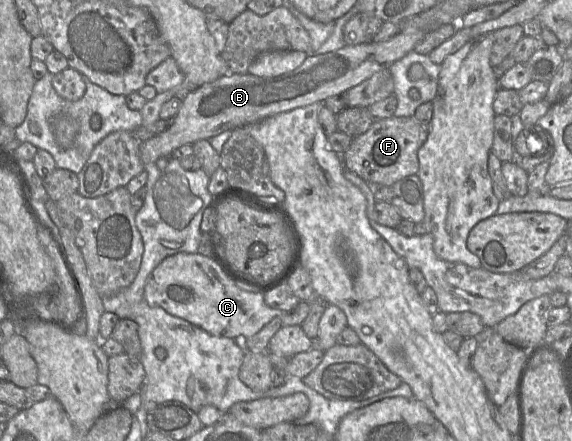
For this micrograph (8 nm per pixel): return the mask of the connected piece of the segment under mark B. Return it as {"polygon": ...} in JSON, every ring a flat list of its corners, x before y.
{"polygon":[[434,24,419,29,400,31,399,34,384,42,369,42,344,47,325,54,309,55,295,70,275,76,259,77,251,74,227,74,213,82,206,83,182,98,178,113,173,118,172,125,164,132,144,141,140,145,140,158,144,168,155,165,157,161,167,159,171,152,182,145,193,144,198,140,208,140,224,131,233,131,238,127,258,122,267,117,304,107,315,102,324,102,328,97,346,92,370,78,373,74,388,69,394,62,412,52,424,36,441,26]]}

